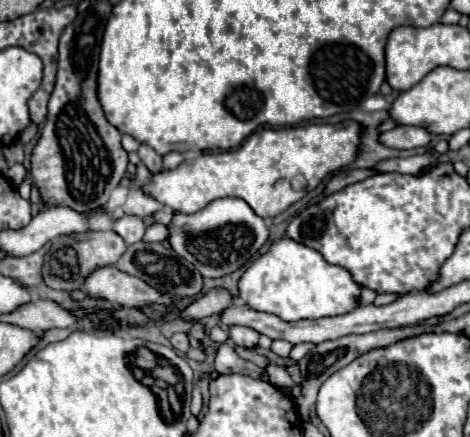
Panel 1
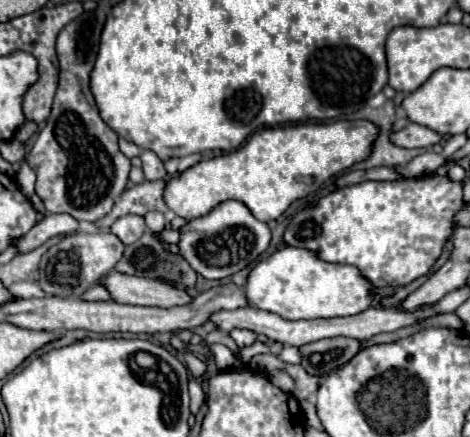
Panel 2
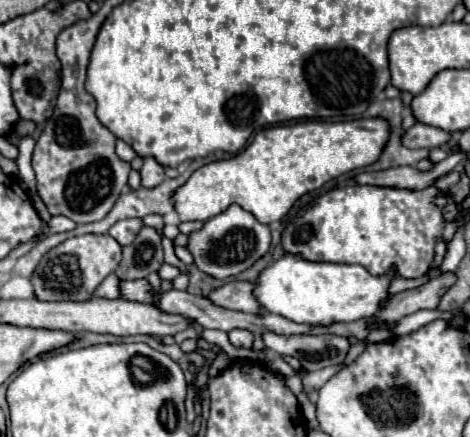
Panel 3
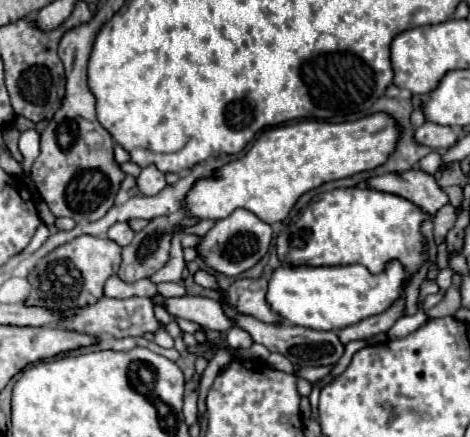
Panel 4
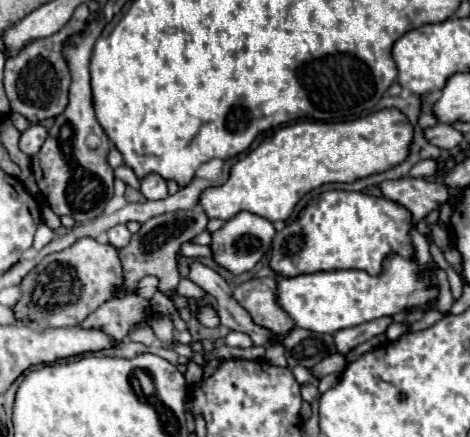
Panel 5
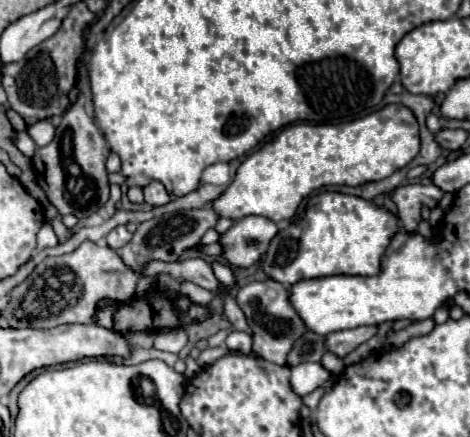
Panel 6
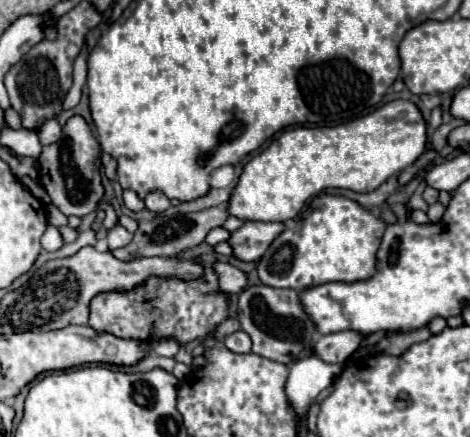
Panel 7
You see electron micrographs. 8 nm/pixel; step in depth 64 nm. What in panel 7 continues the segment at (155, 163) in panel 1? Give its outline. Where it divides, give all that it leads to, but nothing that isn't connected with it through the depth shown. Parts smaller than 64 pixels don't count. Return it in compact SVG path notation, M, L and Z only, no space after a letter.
M160 190L148 192L148 196L144 198L144 202L146 202L146 208L152 210L152 212L164 212L166 208L170 208L170 200Z

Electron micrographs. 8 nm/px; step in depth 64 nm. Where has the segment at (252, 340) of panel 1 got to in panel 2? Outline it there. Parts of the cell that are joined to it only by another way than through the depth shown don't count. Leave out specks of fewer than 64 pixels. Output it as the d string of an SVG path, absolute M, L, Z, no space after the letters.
M234 328L232 332L230 332L230 336L234 338L234 342L240 346L240 348L244 348L244 346L252 346L254 342L256 342L256 334L252 332L252 330L242 330L242 328Z

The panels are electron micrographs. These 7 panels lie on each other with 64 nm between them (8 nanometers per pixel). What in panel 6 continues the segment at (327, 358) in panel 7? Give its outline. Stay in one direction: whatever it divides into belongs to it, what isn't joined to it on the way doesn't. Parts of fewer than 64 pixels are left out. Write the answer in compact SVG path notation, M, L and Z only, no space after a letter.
M372 326L372 328L352 328L352 330L344 330L344 332L332 332L332 334L326 336L328 350L338 354L340 358L344 358L348 352L358 348L362 342L370 340L376 332L378 332L378 326Z

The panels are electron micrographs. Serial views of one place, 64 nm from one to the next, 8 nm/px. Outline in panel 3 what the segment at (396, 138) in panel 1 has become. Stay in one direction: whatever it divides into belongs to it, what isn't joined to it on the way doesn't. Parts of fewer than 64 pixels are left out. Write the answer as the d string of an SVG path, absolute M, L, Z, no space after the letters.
M416 122L412 128L408 128L402 134L402 144L406 148L436 148L436 146L444 146L450 142L450 134L434 128L434 126L426 126Z

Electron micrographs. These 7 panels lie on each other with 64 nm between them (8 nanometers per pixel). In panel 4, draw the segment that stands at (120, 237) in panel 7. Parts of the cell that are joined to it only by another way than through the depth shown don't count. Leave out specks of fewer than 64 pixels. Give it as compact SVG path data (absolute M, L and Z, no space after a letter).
M118 222L108 230L108 238L120 246L128 246L134 238L134 230L128 226L128 222Z

